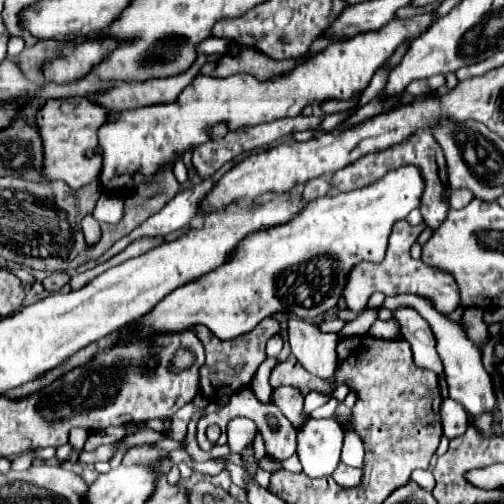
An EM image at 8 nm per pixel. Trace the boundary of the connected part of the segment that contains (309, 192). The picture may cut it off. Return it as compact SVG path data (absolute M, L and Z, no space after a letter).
M317 177L317 179L313 179L313 181L309 181L307 185L305 185L305 197L307 199L311 199L311 197L323 197L323 195L327 195L327 191L331 189L331 185L325 181L325 179L321 179L321 177Z

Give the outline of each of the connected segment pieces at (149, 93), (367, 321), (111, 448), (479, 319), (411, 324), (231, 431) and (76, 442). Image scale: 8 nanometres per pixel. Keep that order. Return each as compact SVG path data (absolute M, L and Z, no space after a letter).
M219 53L200 55L197 61L181 75L165 77L165 79L149 79L149 81L129 81L129 83L115 85L113 89L103 91L103 93L93 95L93 97L95 97L95 101L101 101L109 109L115 109L115 111L173 101L177 97L177 93L181 93L181 89L193 81L193 77L199 73L199 69L204 64L217 62L222 56Z
M365 309L358 317L348 321L339 335L343 337L364 335L377 319L377 309Z
M119 441L109 443L109 445L100 445L95 451L82 451L78 461L84 464L96 464L97 462L108 462L118 449Z
M467 307L465 315L463 315L463 327L475 343L479 343L479 339L485 339L487 337L487 325L483 323L483 309Z
M397 307L393 309L393 319L397 319L403 337L411 343L415 365L441 375L443 365L435 351L435 337L423 317L413 307Z
M236 417L227 425L229 449L232 453L241 453L254 442L256 436L255 423L245 417Z
M73 429L71 435L69 435L69 443L73 447L77 447L77 449L83 449L87 437L89 437L89 431L85 431L85 429Z

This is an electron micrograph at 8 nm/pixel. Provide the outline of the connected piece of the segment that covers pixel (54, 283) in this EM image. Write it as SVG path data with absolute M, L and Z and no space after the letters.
M53 273L53 275L49 275L49 277L43 279L43 287L45 287L49 293L59 291L65 283L69 283L69 275L65 275L65 273Z

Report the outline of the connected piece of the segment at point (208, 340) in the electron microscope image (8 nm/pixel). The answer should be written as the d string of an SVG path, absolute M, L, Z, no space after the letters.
M263 319L253 331L239 335L229 341L217 339L207 327L195 325L195 335L205 347L205 363L199 369L199 385L201 385L201 395L209 401L217 401L223 395L231 395L243 387L247 387L257 371L257 367L265 361L265 341L281 331L281 325L277 319Z

